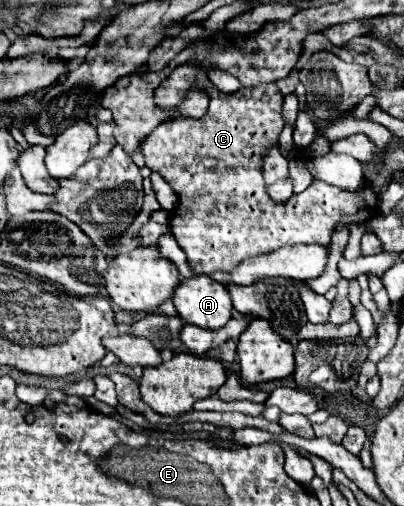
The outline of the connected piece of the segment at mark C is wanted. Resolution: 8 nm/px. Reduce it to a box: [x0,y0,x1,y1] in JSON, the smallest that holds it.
[142,64,378,274]

